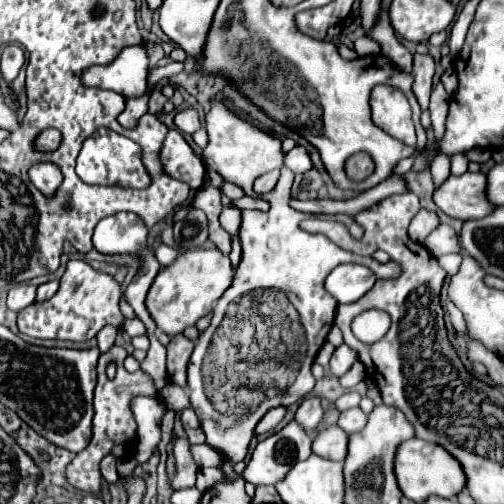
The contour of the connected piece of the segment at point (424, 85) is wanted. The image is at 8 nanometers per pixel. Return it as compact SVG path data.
M414 54L412 76L414 76L414 94L422 110L426 110L432 90L432 78L434 78L434 58L430 54Z

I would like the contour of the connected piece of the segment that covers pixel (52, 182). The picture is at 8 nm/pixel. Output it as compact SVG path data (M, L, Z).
M34 164L30 168L30 178L40 192L44 192L46 196L52 196L62 182L62 172L54 164Z

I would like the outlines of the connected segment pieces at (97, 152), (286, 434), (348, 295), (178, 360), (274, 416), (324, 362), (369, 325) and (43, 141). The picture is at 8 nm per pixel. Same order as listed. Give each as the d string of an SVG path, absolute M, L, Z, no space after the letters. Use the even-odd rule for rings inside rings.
M98 128L90 138L86 138L86 142L80 150L80 156L78 156L76 174L86 184L98 184L98 186L144 189L150 184L148 170L142 164L140 146L108 128Z
M296 420L288 422L282 430L274 432L272 436L268 436L266 440L258 442L254 452L252 452L252 458L246 466L246 470L242 472L244 480L250 482L250 484L276 484L280 480L284 480L284 476L288 474L288 470L300 462L300 460L306 460L312 450L310 450L310 444L312 444L312 438L308 432L304 432L304 428L300 428L300 424L296 424Z
M340 264L328 274L328 278L324 280L324 288L338 304L350 304L362 298L364 292L374 286L374 282L376 278L372 272L368 272L366 266Z
M182 334L172 336L168 344L168 376L170 382L176 386L186 386L186 366L190 360L190 354L194 350L194 342L184 338Z
M278 406L278 408L268 410L268 412L262 416L262 420L256 424L254 434L266 434L266 432L272 432L272 430L282 422L284 414L286 414L286 408L284 408L284 406Z
M325 342L322 348L319 350L315 362L323 366L324 368L329 368L330 359L335 351L335 347L329 342Z
M366 310L354 318L354 336L362 342L378 342L390 328L390 316L382 310Z
M46 128L44 132L40 132L34 140L34 146L38 148L38 152L54 152L60 146L60 132L56 128Z

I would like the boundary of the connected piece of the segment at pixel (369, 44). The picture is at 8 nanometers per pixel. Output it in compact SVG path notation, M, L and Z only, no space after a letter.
M362 36L358 40L354 40L354 50L358 52L358 56L374 56L374 54L380 54L380 46L368 38L368 36Z

